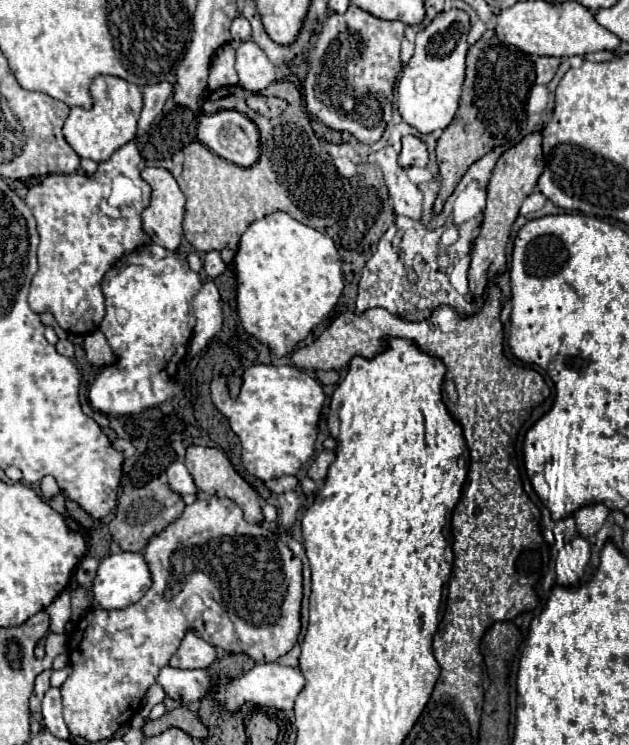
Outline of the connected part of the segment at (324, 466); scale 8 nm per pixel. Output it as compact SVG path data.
M321 451L321 453L315 457L315 461L311 463L307 475L309 475L313 481L323 481L333 459L335 459L335 453L333 453L333 451Z

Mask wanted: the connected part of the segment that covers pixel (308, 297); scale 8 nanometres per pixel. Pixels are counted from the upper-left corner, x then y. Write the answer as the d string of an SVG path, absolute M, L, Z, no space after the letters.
M283 211L265 215L247 227L233 257L233 267L237 277L237 327L253 335L277 357L291 355L295 345L303 341L333 311L343 293L341 259L333 239L311 227L305 227Z

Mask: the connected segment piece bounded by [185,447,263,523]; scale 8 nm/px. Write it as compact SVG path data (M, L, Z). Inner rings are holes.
M189 447L187 449L187 461L185 461L197 489L207 495L217 495L217 497L229 497L233 499L245 513L247 521L251 523L263 523L263 513L261 513L261 497L257 491L233 469L229 459L219 451L211 447Z

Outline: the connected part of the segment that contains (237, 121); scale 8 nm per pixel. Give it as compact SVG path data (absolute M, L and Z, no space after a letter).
M229 111L201 115L201 143L241 167L251 167L259 159L259 131L239 111L233 111L233 125Z

